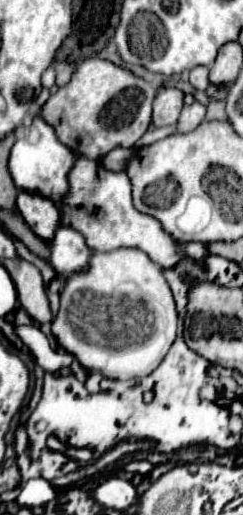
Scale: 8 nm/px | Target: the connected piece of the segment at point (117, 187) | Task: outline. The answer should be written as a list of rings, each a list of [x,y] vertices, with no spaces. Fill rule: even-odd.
[[[79,157],[73,167],[73,173],[69,175],[69,183],[69,197],[65,197],[65,201],[59,207],[61,223],[77,229],[93,251],[105,253],[119,247],[135,247],[145,251],[149,259],[157,263],[161,269],[173,269],[183,259],[191,259],[201,267],[205,265],[205,257],[209,255],[205,243],[177,241],[163,229],[163,225],[155,217],[137,213],[137,209],[131,203],[131,181],[127,173],[113,173],[103,169],[99,161]]]

